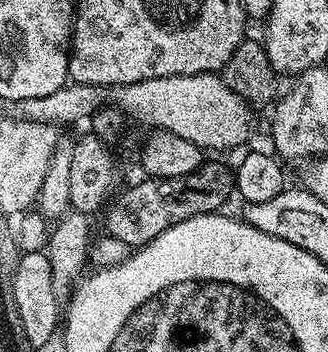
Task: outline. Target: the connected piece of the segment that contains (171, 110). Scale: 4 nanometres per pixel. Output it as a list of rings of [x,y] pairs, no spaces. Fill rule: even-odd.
[[[202,73],[200,75],[178,75],[165,76],[164,78],[152,78],[141,80],[138,83],[96,85],[96,84],[75,84],[67,83],[60,90],[48,94],[44,98],[26,99],[19,103],[18,108],[27,119],[42,121],[45,124],[62,126],[72,124],[87,117],[93,117],[101,108],[110,105],[117,108],[123,115],[128,114],[136,121],[154,130],[168,131],[179,134],[188,141],[204,149],[209,148],[232,148],[240,145],[250,134],[252,116],[249,103],[235,94],[217,73]]]

